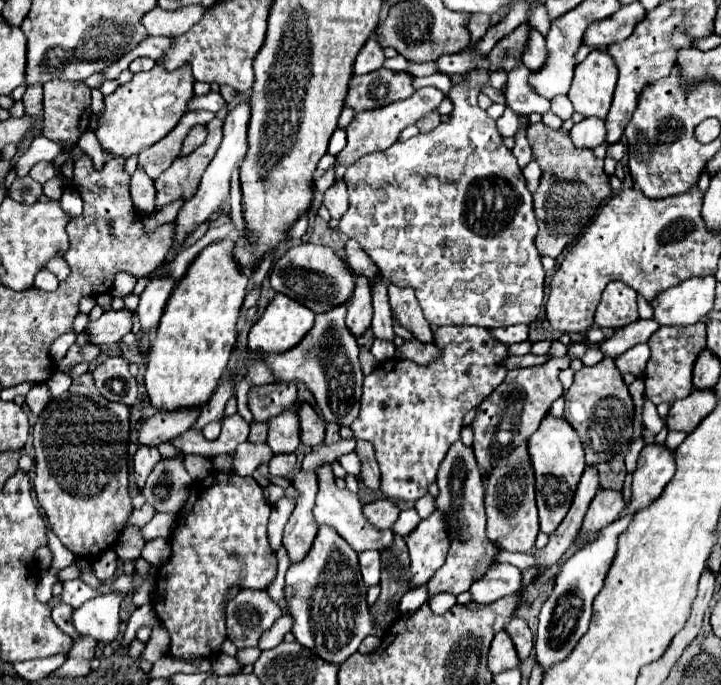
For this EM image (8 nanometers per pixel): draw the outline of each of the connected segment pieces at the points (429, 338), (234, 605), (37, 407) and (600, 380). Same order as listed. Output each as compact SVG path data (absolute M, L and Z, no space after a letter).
M389 284L389 304L391 312L397 322L401 322L403 328L407 328L413 338L419 342L433 342L433 332L429 322L423 316L421 304L417 304L417 296L413 288L399 288Z
M243 588L225 608L227 638L237 648L257 646L259 636L269 630L279 616L283 616L283 612L267 590Z
M35 384L33 390L25 396L25 404L31 408L31 412L41 412L49 400L49 388L47 384Z
M603 358L595 366L583 366L575 372L575 382L565 392L565 420L575 428L585 450L587 466L611 460L633 442L633 398L611 358Z

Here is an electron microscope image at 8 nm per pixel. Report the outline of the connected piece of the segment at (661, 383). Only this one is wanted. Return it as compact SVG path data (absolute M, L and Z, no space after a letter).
M705 322L691 324L687 328L673 328L673 326L661 326L651 338L649 338L651 358L647 362L645 370L645 396L657 406L661 402L673 404L675 400L681 400L691 394L693 390L693 364L697 354L705 348Z

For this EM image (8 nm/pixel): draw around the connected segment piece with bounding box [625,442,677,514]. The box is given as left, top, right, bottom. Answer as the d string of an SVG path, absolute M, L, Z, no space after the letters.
M657 442L645 444L637 460L637 470L633 474L633 498L625 512L633 514L649 506L651 500L655 500L673 478L675 468L675 450L669 450L665 444Z

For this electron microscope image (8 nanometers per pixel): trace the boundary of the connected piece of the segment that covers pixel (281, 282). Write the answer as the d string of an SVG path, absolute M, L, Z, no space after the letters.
M299 244L287 250L285 256L281 256L273 264L269 278L271 278L271 286L277 292L305 304L315 314L327 312L329 308L347 302L353 296L353 286L355 286L353 284L355 280L343 258L329 246L317 246L317 244Z

